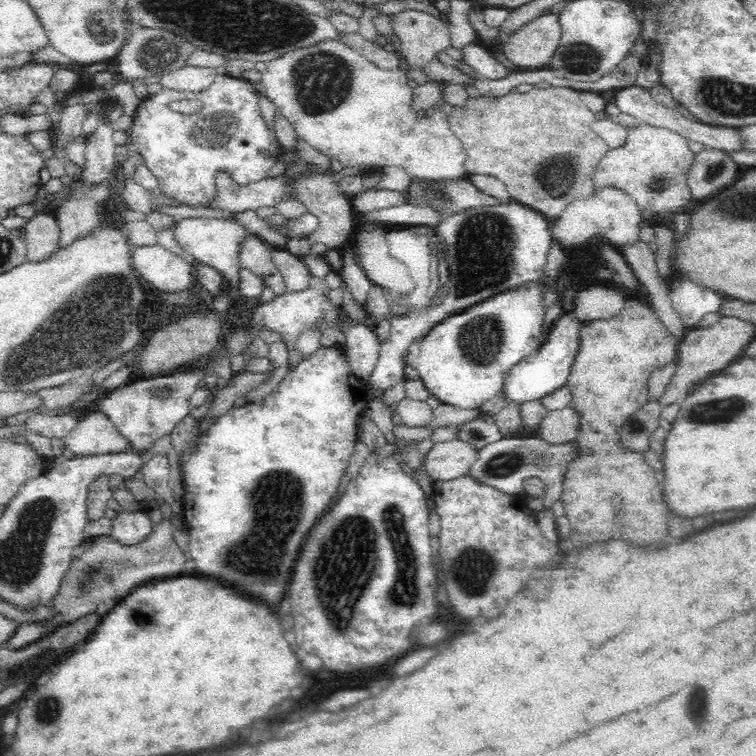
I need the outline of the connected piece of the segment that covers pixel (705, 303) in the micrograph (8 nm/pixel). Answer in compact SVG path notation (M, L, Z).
M673 277L669 287L673 310L686 327L697 325L708 313L718 312L725 299L721 293L700 288L688 279Z

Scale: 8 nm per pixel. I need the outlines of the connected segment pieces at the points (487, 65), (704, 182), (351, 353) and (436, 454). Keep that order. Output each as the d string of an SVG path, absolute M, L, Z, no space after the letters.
M479 42L468 44L463 48L463 60L480 73L482 78L500 80L510 74L510 69L494 59L492 53Z
M705 145L695 154L688 174L694 202L704 200L731 184L740 174L740 166L733 152Z
M347 323L346 342L343 350L346 352L353 373L361 380L368 379L380 350L374 332Z
M458 435L453 440L434 443L422 462L433 481L448 480L469 472L481 450L471 440L462 440Z

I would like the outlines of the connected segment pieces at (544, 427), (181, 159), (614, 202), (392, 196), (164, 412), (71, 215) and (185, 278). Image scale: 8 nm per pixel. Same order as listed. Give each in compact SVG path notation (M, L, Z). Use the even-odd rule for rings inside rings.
M571 404L549 410L539 424L539 435L548 442L568 442L582 432L582 415Z
M227 73L216 74L212 84L204 90L180 90L162 85L156 94L148 94L138 104L133 115L129 145L143 157L148 169L158 178L160 189L190 203L204 201L214 193L220 172L228 174L233 182L240 185L265 179L280 151L279 141L276 141L275 134L264 121L258 105L258 93L254 92L252 83L242 76L234 77ZM186 99L200 100L202 108L191 114L178 113L168 108L172 101Z
M605 183L598 185L589 195L577 197L559 216L549 225L551 235L558 239L564 248L585 246L595 236L621 247L632 243L639 236L639 221L641 220L640 205L628 190Z
M410 188L396 191L394 189L368 189L350 198L350 206L362 214L399 206L412 201Z
M202 367L194 370L192 373L176 373L168 376L153 377L150 379L142 379L129 385L122 385L103 395L94 401L89 410L101 412L111 421L116 430L126 438L129 447L138 450L138 454L146 454L148 450L152 450L154 442L165 434L170 434L172 428L176 426L176 422L180 418L184 418L191 407L189 399L195 390L199 387L198 383L203 378Z
M82 175L74 181L72 186L64 188L66 198L56 208L55 215L62 231L60 247L71 244L104 219L101 205L108 198L108 183L90 183Z
M134 245L133 265L138 275L165 293L190 289L194 280L192 264L156 245Z

